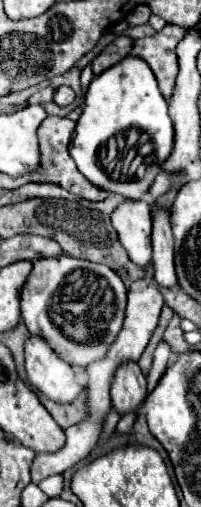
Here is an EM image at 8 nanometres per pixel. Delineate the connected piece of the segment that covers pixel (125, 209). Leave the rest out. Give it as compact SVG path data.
M145 199L125 201L111 213L111 223L117 231L119 243L127 251L129 259L141 269L149 267L151 255L151 217L149 203Z

